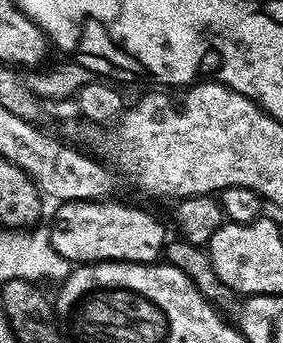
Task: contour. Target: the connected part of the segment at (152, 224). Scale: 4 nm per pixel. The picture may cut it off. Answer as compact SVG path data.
M115 200L64 201L56 208L59 210L49 224L49 232L53 247L66 261L132 261L149 265L164 256L169 234L162 223L135 205Z

